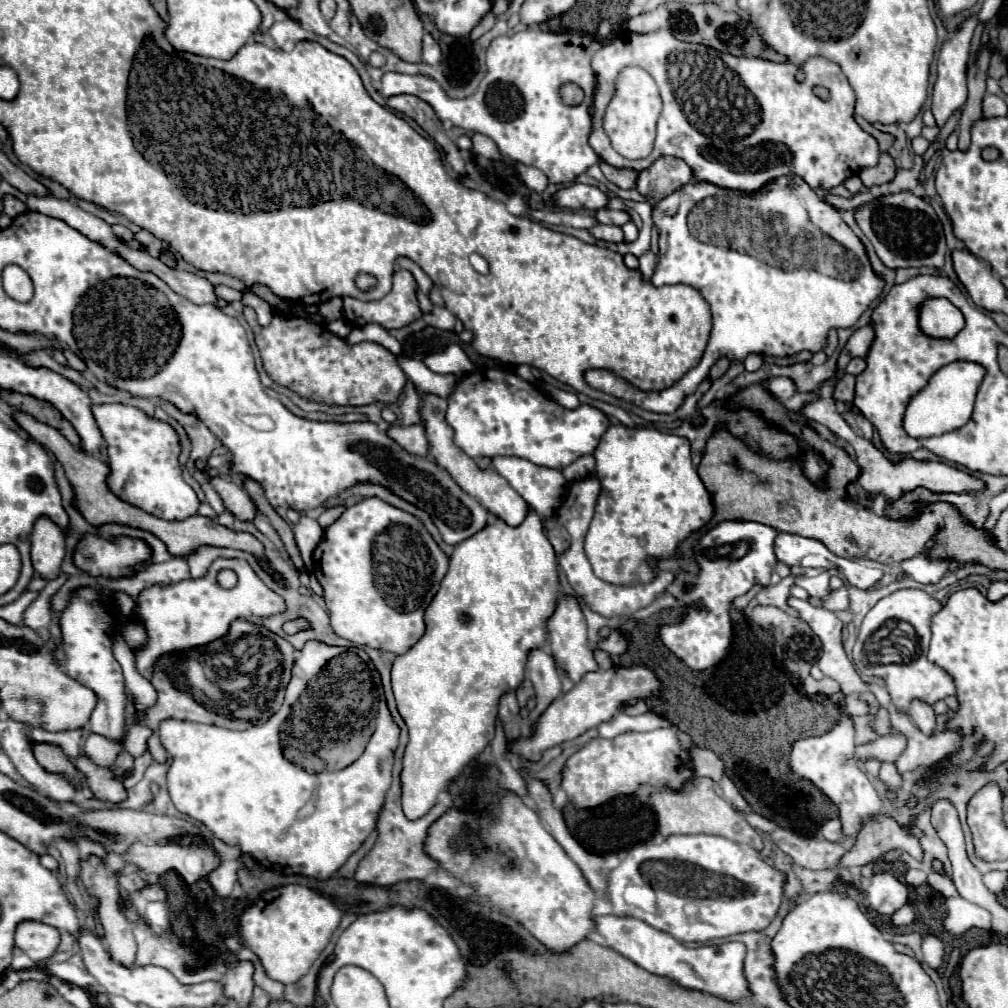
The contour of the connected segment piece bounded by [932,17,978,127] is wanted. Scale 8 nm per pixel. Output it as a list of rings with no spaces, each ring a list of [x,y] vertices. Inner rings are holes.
[[[972,17],[968,21],[964,21],[964,25],[942,45],[940,55],[938,55],[938,81],[934,85],[934,93],[932,93],[932,115],[936,119],[936,125],[942,127],[948,117],[964,105],[966,101],[966,61],[968,61],[968,53],[970,53],[970,41],[972,41],[972,33],[978,25],[978,19]]]

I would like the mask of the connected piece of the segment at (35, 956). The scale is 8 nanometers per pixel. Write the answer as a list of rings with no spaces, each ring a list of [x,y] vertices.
[[[22,921],[16,927],[14,943],[32,961],[40,963],[50,959],[56,953],[56,947],[60,943],[60,933],[56,927],[50,927],[38,921]]]

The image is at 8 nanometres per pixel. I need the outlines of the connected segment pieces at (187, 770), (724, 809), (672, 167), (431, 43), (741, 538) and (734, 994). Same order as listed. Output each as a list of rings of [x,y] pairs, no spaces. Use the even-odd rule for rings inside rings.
[[[316,641],[306,643],[304,649],[296,653],[292,679],[286,687],[284,705],[264,725],[256,725],[246,731],[230,731],[216,725],[164,719],[160,721],[160,727],[158,727],[160,741],[172,759],[168,769],[168,793],[176,809],[200,821],[226,845],[238,847],[242,853],[252,855],[252,859],[256,859],[258,865],[276,873],[306,875],[314,879],[332,877],[346,863],[346,859],[362,847],[362,843],[372,833],[372,827],[376,827],[376,815],[380,813],[386,791],[390,789],[390,783],[392,783],[392,753],[398,747],[400,729],[392,721],[386,703],[378,699],[378,693],[372,693],[374,695],[372,703],[380,703],[374,733],[364,753],[352,765],[340,771],[308,773],[302,767],[286,761],[282,755],[278,731],[284,719],[288,717],[290,707],[298,701],[308,681],[314,679],[320,673],[320,669],[340,653],[344,653],[342,647],[330,647]]]
[[[696,775],[696,783],[688,783],[688,787],[684,787],[684,791],[678,791],[678,793],[658,791],[650,797],[650,801],[654,805],[657,831],[664,837],[674,835],[674,833],[710,833],[710,835],[720,835],[720,837],[732,839],[736,843],[750,845],[756,851],[762,851],[762,847],[764,847],[760,833],[752,825],[748,825],[732,809],[732,805],[728,801],[724,801],[722,797],[718,797],[714,793],[714,781],[708,777]]]
[[[660,157],[648,169],[638,173],[636,191],[644,197],[664,199],[676,189],[690,183],[692,171],[690,167],[676,157]]]
[[[430,33],[424,35],[424,43],[422,43],[422,59],[424,59],[424,63],[430,63],[430,65],[440,63],[440,45],[432,39]]]
[[[722,521],[700,537],[694,545],[694,561],[698,573],[678,571],[666,593],[674,595],[686,605],[686,615],[676,625],[660,625],[658,637],[664,647],[674,653],[686,667],[694,671],[704,671],[714,667],[730,653],[734,627],[730,619],[732,601],[748,593],[756,583],[762,587],[770,585],[770,575],[776,565],[772,527],[752,521]],[[696,605],[702,607],[696,607]]]
[[[602,915],[594,917],[596,931],[606,939],[606,943],[616,949],[620,955],[634,961],[638,967],[670,977],[684,989],[694,989],[702,993],[710,993],[730,1003],[738,1003],[752,997],[748,979],[744,975],[744,955],[746,947],[742,943],[722,943],[722,945],[702,945],[702,947],[686,947],[676,941],[672,935],[650,927],[648,923],[632,917],[616,917],[616,915]]]

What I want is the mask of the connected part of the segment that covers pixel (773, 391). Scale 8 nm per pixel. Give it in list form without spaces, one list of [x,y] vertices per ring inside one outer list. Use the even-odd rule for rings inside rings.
[[[772,377],[768,381],[764,381],[764,387],[768,389],[768,393],[776,399],[776,401],[788,401],[794,395],[794,383],[786,377]]]

